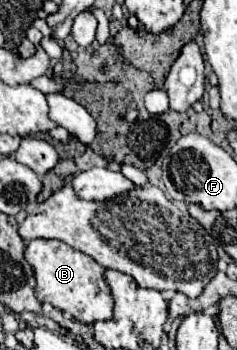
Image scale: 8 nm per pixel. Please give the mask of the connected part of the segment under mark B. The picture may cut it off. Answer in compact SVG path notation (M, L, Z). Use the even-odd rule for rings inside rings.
M36 239L26 245L26 261L34 267L36 297L42 303L52 303L56 309L70 313L74 319L92 325L94 321L110 321L114 313L114 297L104 279L106 267L90 255L72 249L62 241Z

